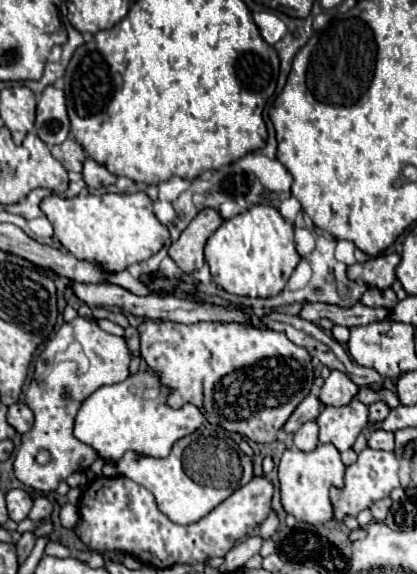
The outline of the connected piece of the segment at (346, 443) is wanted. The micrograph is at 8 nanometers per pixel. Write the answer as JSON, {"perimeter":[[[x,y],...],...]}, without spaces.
{"perimeter":[[[355,401],[355,407],[323,407],[317,417],[319,443],[331,443],[339,451],[347,451],[367,423],[367,407],[361,401]]]}

